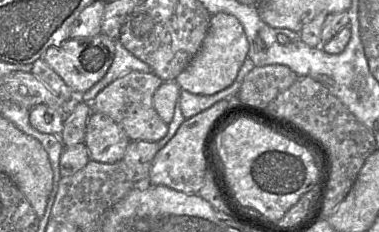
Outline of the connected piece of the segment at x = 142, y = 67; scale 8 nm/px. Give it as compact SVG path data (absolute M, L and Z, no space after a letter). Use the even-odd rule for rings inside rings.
M115 41L115 51L113 61L104 77L93 85L89 90L79 95L81 101L91 103L96 95L107 85L130 71L140 71L144 73L153 73L148 64L142 62L129 51L127 51L120 41Z

